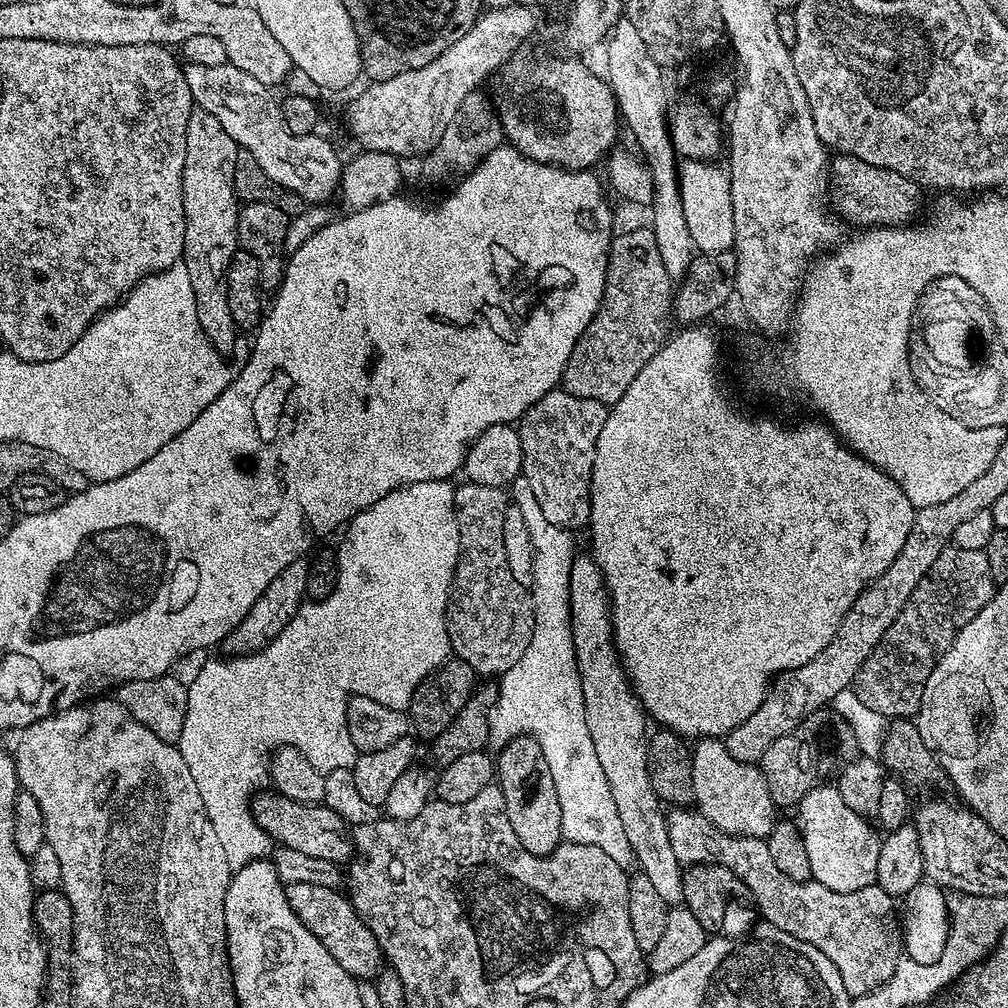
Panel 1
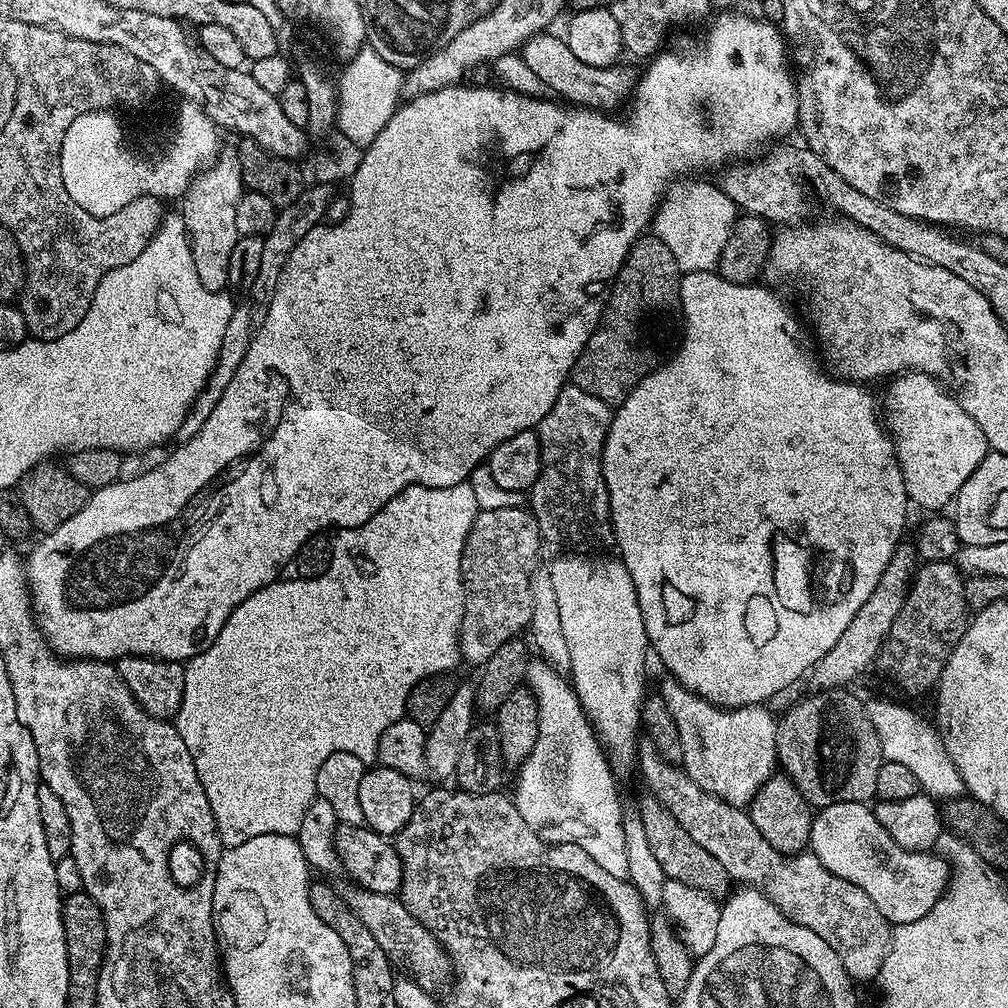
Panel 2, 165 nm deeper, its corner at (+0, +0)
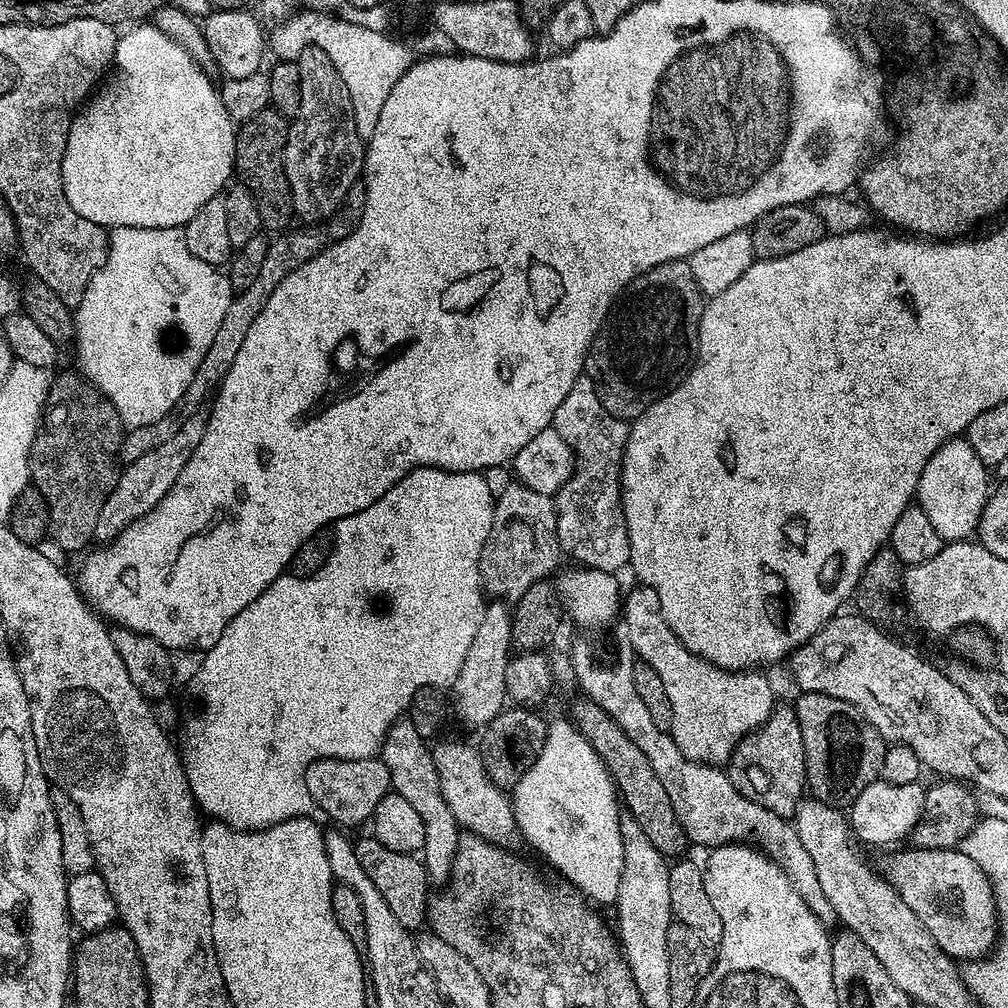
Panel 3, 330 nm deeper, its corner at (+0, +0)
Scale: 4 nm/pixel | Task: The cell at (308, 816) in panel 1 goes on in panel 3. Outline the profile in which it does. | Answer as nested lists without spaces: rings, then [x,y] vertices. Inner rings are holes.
[[[374,838],[355,841],[358,862],[362,862],[362,870],[366,870],[366,878],[378,886],[382,898],[386,898],[386,906],[390,906],[394,918],[402,922],[402,926],[409,930],[416,930],[421,923],[425,923],[428,914],[428,902],[430,899],[430,881],[427,867],[419,855],[411,852],[399,852],[390,850],[390,846],[382,846]]]

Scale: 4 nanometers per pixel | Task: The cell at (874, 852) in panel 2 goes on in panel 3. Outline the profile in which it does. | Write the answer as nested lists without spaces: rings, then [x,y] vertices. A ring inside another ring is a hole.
[[[909,847],[909,852],[896,852],[882,867],[882,875],[889,884],[894,886],[894,890],[904,899],[906,906],[910,906],[910,910],[914,910],[914,914],[918,914],[918,918],[922,922],[922,926],[926,926],[926,930],[930,930],[930,934],[934,938],[934,942],[938,942],[938,946],[947,956],[951,956],[957,962],[971,962],[981,959],[991,953],[998,939],[998,921],[996,919],[996,896],[992,893],[992,884],[986,878],[986,874],[978,866],[978,862],[974,862],[965,852],[956,848],[917,848]]]

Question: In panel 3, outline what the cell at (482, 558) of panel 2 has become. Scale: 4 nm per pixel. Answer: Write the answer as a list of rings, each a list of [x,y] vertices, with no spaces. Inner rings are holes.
[[[512,482],[500,496],[495,497],[493,524],[489,537],[482,546],[480,574],[483,590],[493,601],[515,602],[530,590],[530,586],[539,580],[548,580],[551,572],[557,571],[556,563],[562,560],[560,544],[556,540],[556,506],[553,497],[538,494],[538,490],[530,490],[526,485]]]

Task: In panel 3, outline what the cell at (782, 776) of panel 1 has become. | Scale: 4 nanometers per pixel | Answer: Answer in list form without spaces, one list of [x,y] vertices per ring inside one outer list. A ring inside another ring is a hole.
[[[800,692],[797,697],[794,707],[806,750],[807,791],[831,808],[851,809],[858,794],[880,779],[886,742],[854,706],[821,692]]]

